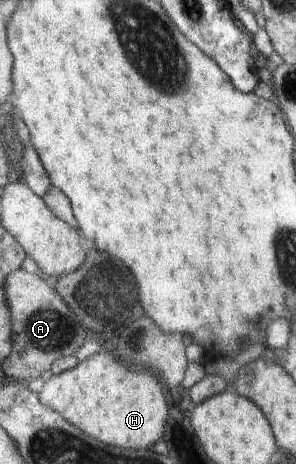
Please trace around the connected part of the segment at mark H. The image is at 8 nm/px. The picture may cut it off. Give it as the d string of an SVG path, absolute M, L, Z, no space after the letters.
M95 354L79 362L73 370L53 376L46 383L38 383L39 398L45 406L59 410L63 418L75 422L101 442L121 448L149 448L155 444L165 428L167 402L161 384L149 372L129 372L111 354Z

